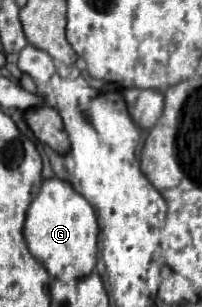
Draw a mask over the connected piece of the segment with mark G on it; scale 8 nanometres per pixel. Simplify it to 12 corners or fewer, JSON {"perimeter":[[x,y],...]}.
{"perimeter":[[44,179],[24,237],[52,277],[96,265],[98,221],[68,181]]}

